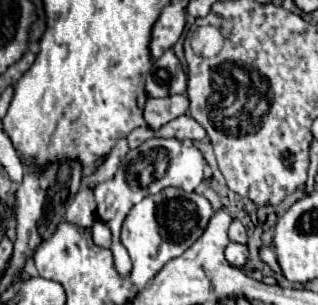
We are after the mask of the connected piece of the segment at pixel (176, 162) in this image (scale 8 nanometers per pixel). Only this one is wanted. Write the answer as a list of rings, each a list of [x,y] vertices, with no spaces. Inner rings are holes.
[[[153,138],[143,142],[139,148],[129,150],[125,160],[121,162],[117,174],[107,180],[101,182],[95,188],[95,202],[97,202],[97,218],[101,222],[105,222],[113,234],[113,246],[111,246],[111,254],[113,254],[113,262],[115,262],[115,270],[127,278],[131,274],[131,258],[127,254],[127,250],[123,248],[121,240],[119,240],[119,230],[121,224],[127,216],[127,212],[131,210],[133,204],[141,202],[145,196],[149,194],[157,194],[167,186],[179,186],[187,192],[193,192],[201,182],[203,182],[203,170],[205,170],[205,158],[199,152],[199,148],[195,146],[187,146],[175,138]],[[153,156],[163,156],[163,158],[153,158]],[[111,190],[113,194],[113,202],[111,206],[107,206],[105,202],[105,194]]]

